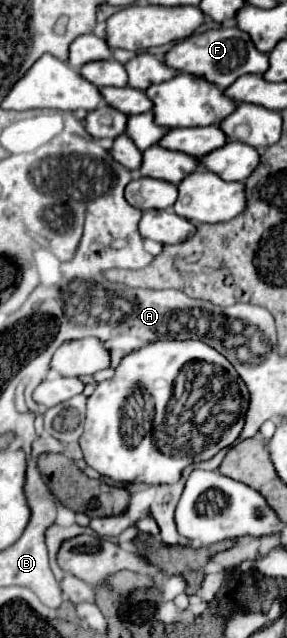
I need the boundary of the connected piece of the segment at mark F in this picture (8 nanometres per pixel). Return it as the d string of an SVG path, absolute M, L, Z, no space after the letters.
M226 28L226 30L206 30L202 34L192 34L180 42L176 42L164 58L166 66L176 72L192 74L194 78L204 78L220 90L228 88L236 78L244 74L264 74L268 70L268 56L258 52L252 46L252 40L248 34L244 34L238 28Z

